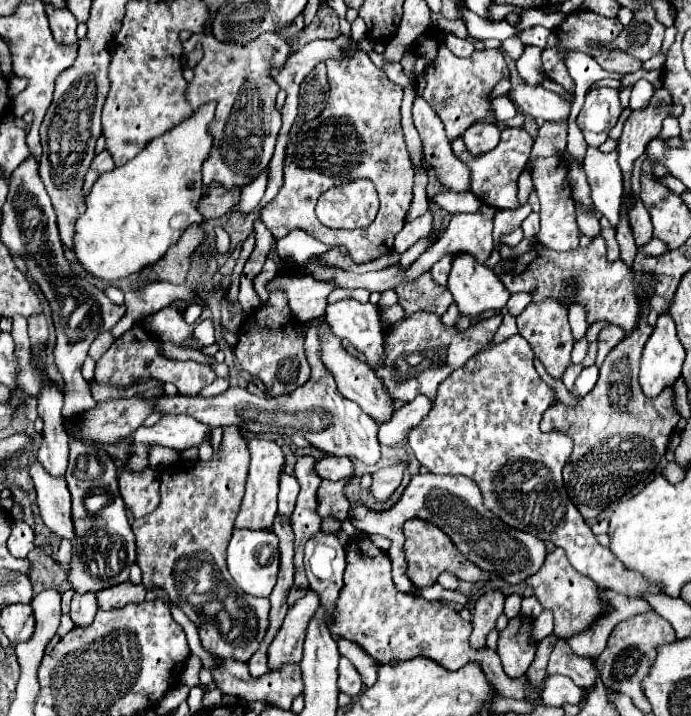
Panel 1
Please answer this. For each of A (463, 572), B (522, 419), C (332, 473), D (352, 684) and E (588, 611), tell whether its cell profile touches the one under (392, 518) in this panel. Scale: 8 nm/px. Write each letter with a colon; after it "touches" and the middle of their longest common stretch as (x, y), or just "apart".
A: touches (448, 538)
B: touches (487, 507)
C: apart
D: apart
E: touches (538, 569)

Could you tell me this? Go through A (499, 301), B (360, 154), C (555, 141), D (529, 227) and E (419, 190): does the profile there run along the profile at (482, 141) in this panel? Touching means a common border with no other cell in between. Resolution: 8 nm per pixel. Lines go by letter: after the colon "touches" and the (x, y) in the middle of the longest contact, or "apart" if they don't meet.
A: apart
B: apart
C: apart
D: apart
E: apart

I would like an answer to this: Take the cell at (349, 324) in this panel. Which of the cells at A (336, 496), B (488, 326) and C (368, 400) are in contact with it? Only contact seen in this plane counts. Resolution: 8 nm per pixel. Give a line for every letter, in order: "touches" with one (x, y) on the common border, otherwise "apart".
A: apart
B: touches (384, 353)
C: touches (368, 365)

